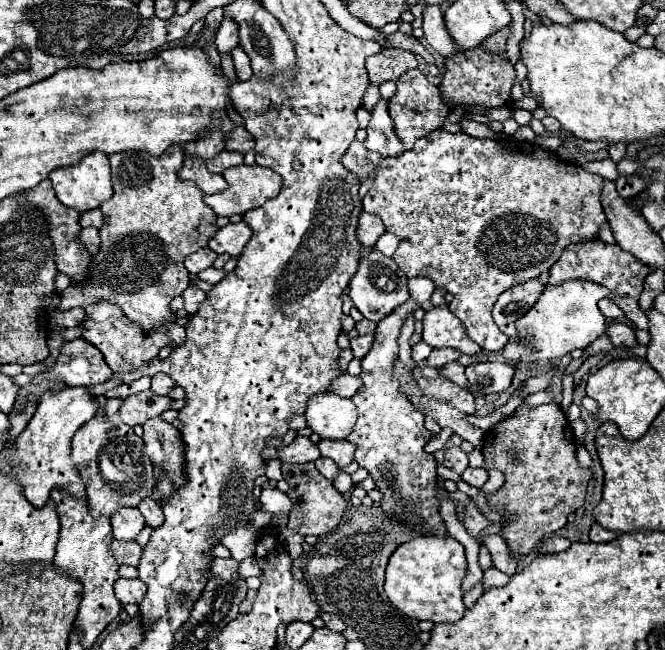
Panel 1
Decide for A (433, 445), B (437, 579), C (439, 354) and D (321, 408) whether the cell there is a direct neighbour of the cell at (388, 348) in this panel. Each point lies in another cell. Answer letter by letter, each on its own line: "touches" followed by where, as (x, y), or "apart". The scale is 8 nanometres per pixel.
A: touches (425, 445)
B: touches (431, 535)
C: apart
D: touches (356, 417)

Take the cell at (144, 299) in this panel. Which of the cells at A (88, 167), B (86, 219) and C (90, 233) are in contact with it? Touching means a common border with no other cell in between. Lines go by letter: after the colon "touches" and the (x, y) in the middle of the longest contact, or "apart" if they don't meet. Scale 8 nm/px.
A: touches (110, 180)
B: touches (102, 217)
C: touches (99, 244)

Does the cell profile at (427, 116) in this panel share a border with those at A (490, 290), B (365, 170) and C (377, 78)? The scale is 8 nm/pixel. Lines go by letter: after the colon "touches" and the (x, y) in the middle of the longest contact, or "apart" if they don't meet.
A: touches (422, 137)
B: apart
C: touches (405, 71)

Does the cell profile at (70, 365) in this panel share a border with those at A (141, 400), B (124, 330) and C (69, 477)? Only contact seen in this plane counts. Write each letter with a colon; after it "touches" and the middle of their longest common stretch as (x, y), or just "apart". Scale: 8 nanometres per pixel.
A: apart
B: touches (99, 351)
C: touches (75, 386)

